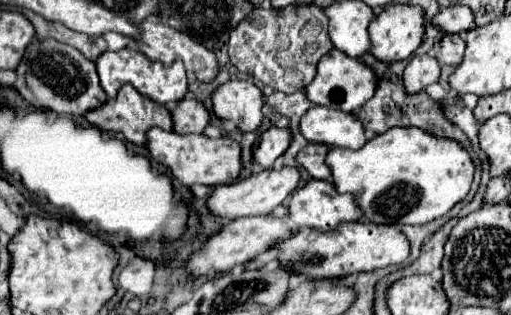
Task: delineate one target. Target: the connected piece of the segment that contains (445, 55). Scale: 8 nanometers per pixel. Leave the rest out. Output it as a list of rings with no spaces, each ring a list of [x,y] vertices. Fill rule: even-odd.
[[[445,34],[445,38],[441,38],[441,48],[437,52],[439,64],[457,66],[461,64],[463,54],[465,54],[465,40],[459,34]]]

